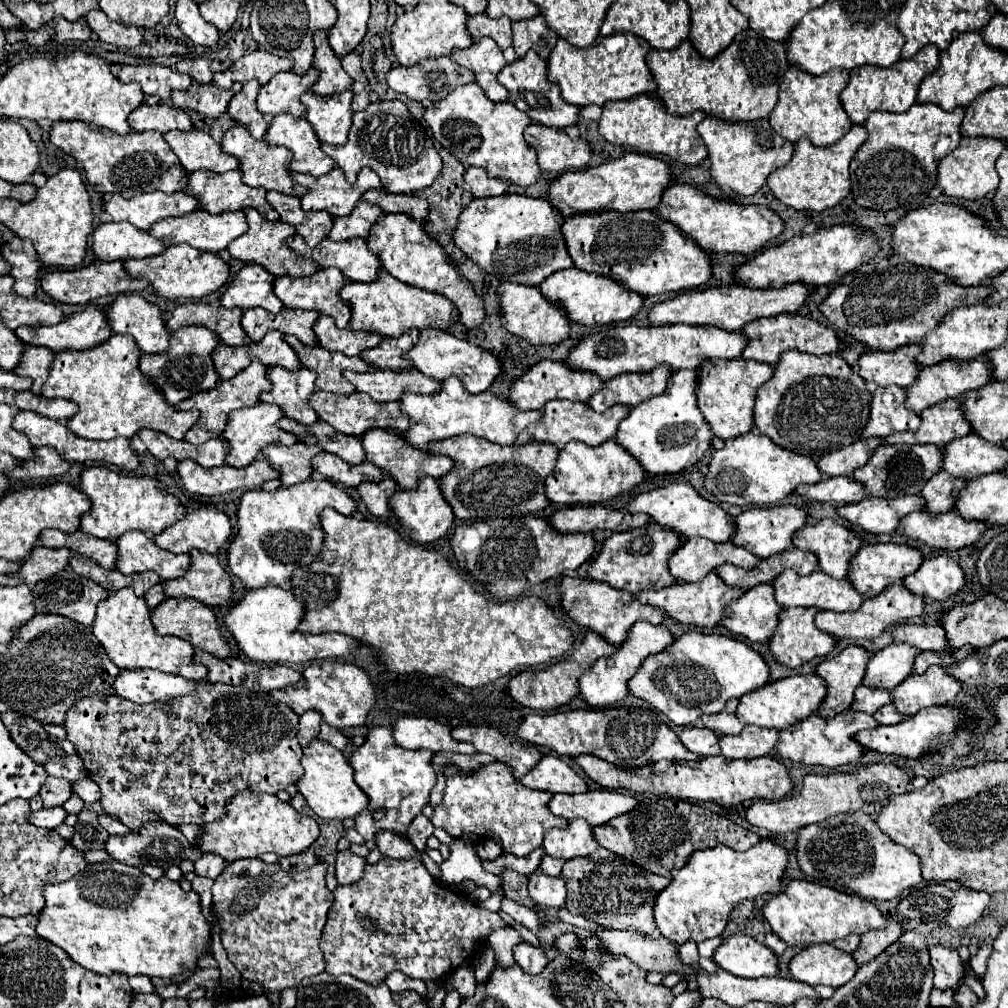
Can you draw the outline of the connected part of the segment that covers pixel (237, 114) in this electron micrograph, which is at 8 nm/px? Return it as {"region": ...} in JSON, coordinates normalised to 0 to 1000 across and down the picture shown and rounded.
{"region":[[[247,79],[245,83],[241,83],[241,89],[231,95],[231,99],[227,101],[227,107],[225,107],[225,113],[229,115],[229,119],[241,123],[253,139],[259,139],[265,131],[265,125],[267,125],[263,121],[263,115],[253,105],[253,97],[255,97],[257,87],[259,85],[255,79]]]}

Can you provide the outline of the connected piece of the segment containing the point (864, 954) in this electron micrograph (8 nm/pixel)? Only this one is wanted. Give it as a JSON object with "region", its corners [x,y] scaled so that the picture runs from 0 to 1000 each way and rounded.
{"region":[[[880,911],[878,923],[866,923],[866,925],[860,925],[860,927],[854,929],[852,940],[844,946],[848,950],[848,956],[854,958],[854,956],[864,954],[874,944],[878,944],[892,929],[894,929],[894,919],[888,913]]]}

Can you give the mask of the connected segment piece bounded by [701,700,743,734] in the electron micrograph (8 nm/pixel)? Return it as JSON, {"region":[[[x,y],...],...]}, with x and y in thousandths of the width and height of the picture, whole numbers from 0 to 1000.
{"region":[[[723,694],[715,706],[697,710],[695,712],[697,722],[703,722],[703,724],[707,724],[711,728],[731,728],[731,726],[735,726],[737,724],[737,718],[729,710],[731,698],[733,698],[731,694]]]}

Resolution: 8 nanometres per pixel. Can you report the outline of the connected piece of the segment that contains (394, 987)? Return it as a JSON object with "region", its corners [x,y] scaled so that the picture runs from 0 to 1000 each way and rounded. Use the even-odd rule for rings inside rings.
{"region":[[[388,964],[388,968],[384,968],[382,976],[388,980],[388,984],[400,984],[400,982],[412,982],[414,986],[422,988],[424,980],[422,974],[418,972],[410,972],[406,968],[400,968],[400,964]]]}

